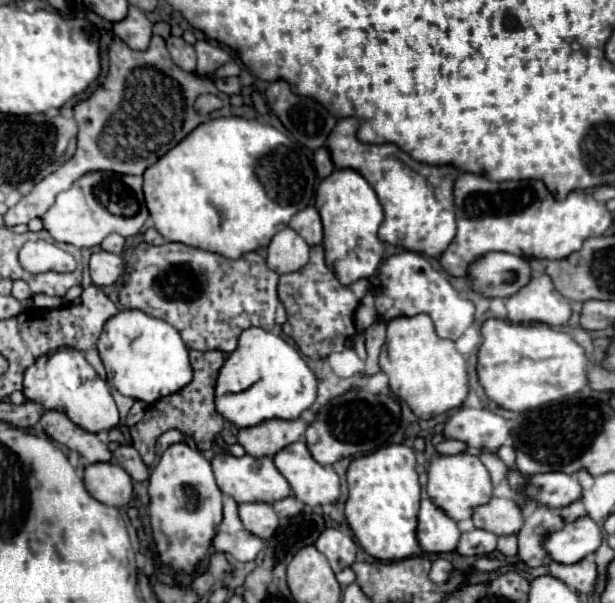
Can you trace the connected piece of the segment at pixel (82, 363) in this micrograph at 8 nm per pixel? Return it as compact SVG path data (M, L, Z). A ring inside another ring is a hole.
M61 348L53 352L45 364L45 368L37 374L37 366L31 366L25 372L25 388L23 394L27 400L43 404L45 410L59 410L71 418L79 428L87 432L113 430L119 426L119 410L109 394L107 384L97 376L85 356L75 348Z

